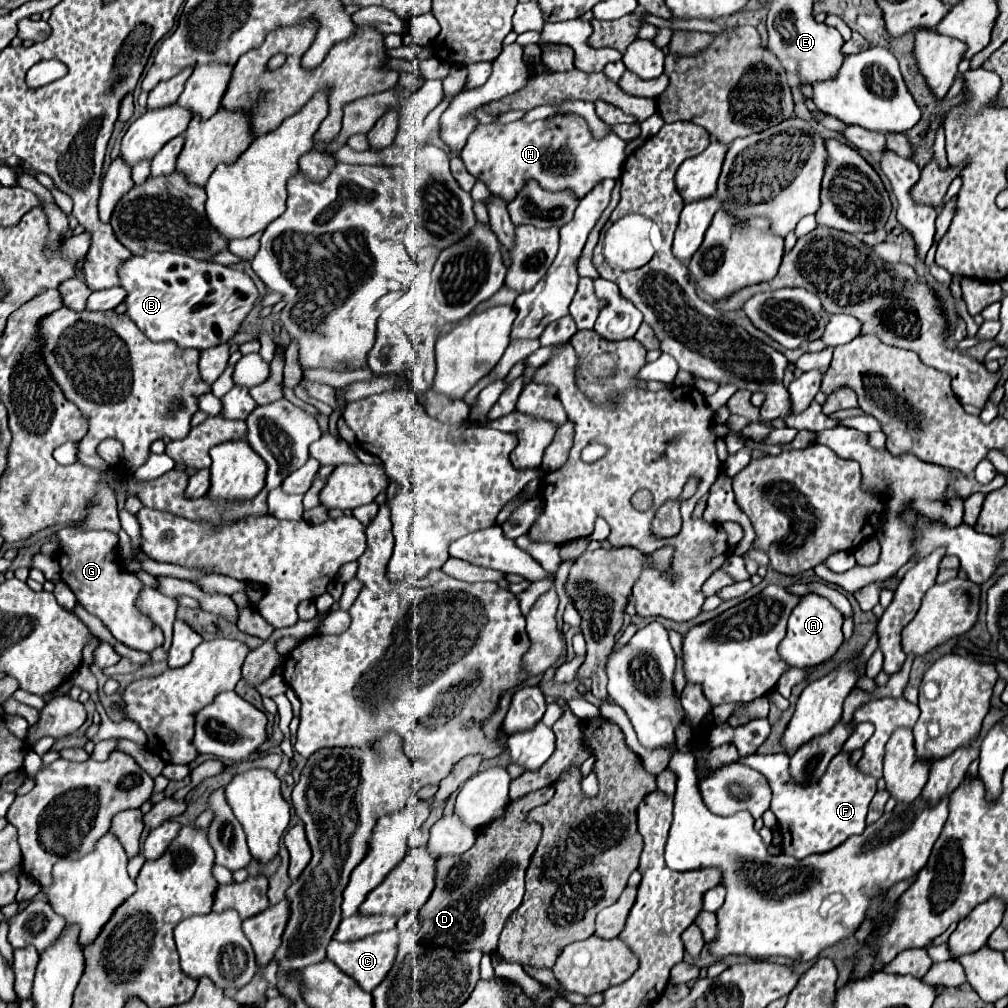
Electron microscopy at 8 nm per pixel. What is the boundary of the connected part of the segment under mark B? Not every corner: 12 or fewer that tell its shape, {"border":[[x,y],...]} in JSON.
{"border":[[172,252],[120,266],[152,342],[232,340],[260,296],[244,272]]}

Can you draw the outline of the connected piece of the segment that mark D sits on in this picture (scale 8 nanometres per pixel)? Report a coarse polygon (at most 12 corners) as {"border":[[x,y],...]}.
{"border":[[508,804],[460,856],[440,856],[422,938],[494,952],[542,828]]}

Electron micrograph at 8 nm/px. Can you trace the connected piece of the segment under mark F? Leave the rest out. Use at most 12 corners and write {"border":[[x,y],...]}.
{"border":[[840,752],[816,782],[786,754],[742,760],[774,792],[782,852],[798,860],[862,834],[876,778]]}

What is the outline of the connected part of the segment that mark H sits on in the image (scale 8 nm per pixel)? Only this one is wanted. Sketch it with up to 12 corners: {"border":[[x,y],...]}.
{"border":[[578,114],[476,126],[460,154],[504,202],[528,180],[584,198],[626,142]]}

